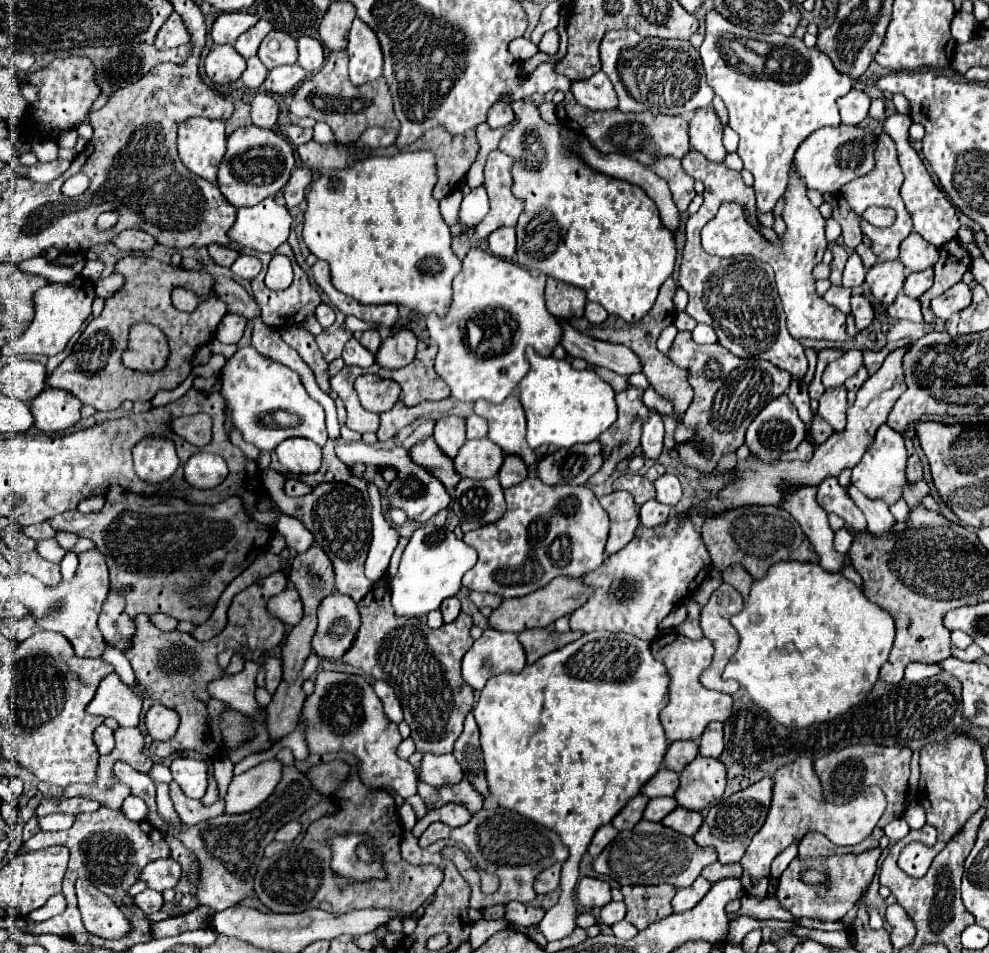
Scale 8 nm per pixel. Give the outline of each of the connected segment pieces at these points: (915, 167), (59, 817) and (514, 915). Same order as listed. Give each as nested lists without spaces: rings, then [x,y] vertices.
[[[895,113],[891,115],[885,123],[883,123],[883,131],[895,141],[897,145],[897,153],[899,153],[899,163],[901,169],[905,173],[905,183],[901,187],[901,197],[907,205],[907,211],[913,217],[913,229],[929,243],[933,245],[945,245],[947,241],[951,241],[957,231],[959,231],[959,219],[957,219],[957,209],[953,207],[953,203],[947,199],[947,195],[933,183],[931,175],[927,173],[921,157],[917,155],[917,151],[911,147],[909,143],[909,127],[911,127],[911,117],[909,115],[901,115]]]
[[[53,813],[53,815],[47,815],[45,819],[39,819],[39,825],[43,831],[69,829],[73,823],[75,823],[75,817],[69,813]]]
[[[511,901],[505,905],[505,921],[509,925],[533,925],[539,923],[543,919],[545,911],[539,907],[531,907],[531,905],[523,905],[519,901]]]

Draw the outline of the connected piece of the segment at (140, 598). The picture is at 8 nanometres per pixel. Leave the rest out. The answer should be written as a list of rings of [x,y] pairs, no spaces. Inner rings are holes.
[[[121,485],[109,487],[105,507],[99,513],[83,515],[79,511],[69,511],[69,513],[53,517],[53,527],[77,533],[79,537],[89,537],[91,541],[95,541],[97,549],[107,559],[111,587],[131,589],[127,595],[127,607],[125,607],[125,611],[129,611],[129,617],[135,617],[139,613],[147,613],[147,615],[167,613],[179,621],[191,621],[195,625],[201,625],[211,617],[223,589],[239,573],[243,573],[263,549],[267,549],[267,541],[269,541],[269,533],[257,521],[247,517],[239,497],[227,497],[217,505],[193,505],[177,497],[173,501],[171,497],[157,499],[157,495],[139,497],[123,489]],[[185,587],[193,587],[193,593],[197,593],[201,605],[195,607],[187,601]]]

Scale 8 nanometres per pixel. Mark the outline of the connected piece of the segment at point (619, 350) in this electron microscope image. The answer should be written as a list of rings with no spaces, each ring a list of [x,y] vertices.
[[[561,319],[559,323],[563,327],[561,345],[569,355],[581,357],[587,363],[597,365],[597,367],[607,367],[619,375],[631,375],[631,373],[641,371],[641,363],[637,363],[637,355],[633,355],[629,347],[591,339],[579,333],[577,329],[573,329],[565,319]]]

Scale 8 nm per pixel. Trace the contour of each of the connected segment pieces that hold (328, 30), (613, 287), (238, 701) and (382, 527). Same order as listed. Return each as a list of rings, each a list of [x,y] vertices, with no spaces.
[[[339,1],[339,3],[329,5],[329,9],[319,25],[319,35],[321,35],[321,41],[327,45],[327,49],[331,49],[331,51],[345,49],[347,33],[351,29],[353,19],[355,19],[353,3]]]
[[[523,99],[511,101],[511,109],[513,109],[515,115],[519,117],[519,123],[517,123],[509,133],[505,133],[505,137],[503,137],[501,143],[499,143],[499,149],[505,151],[507,155],[515,157],[515,165],[513,165],[513,193],[515,193],[519,199],[525,201],[525,209],[523,209],[523,213],[521,213],[521,217],[519,217],[519,223],[517,223],[517,263],[523,265],[523,267],[527,267],[527,269],[537,269],[537,271],[541,271],[541,273],[545,273],[545,275],[549,275],[549,277],[553,277],[553,279],[557,279],[557,281],[563,281],[563,283],[567,283],[567,285],[575,285],[575,287],[579,287],[579,289],[585,289],[587,299],[589,299],[589,301],[595,301],[595,303],[601,303],[609,315],[617,315],[617,317],[625,319],[625,321],[637,321],[637,319],[641,319],[641,317],[653,307],[661,283],[671,277],[673,267],[675,267],[675,255],[677,255],[673,231],[669,231],[669,229],[663,225],[655,201],[653,201],[641,187],[637,187],[637,185],[631,185],[631,183],[621,181],[621,179],[607,177],[607,175],[603,175],[603,173],[597,173],[597,171],[585,167],[585,165],[581,163],[581,159],[577,159],[577,155],[569,151],[569,141],[561,139],[561,135],[559,135],[561,125],[559,125],[559,123],[557,123],[557,125],[547,125],[547,123],[539,117],[539,111],[537,111],[537,107],[535,107],[533,103],[523,101]]]
[[[245,661],[241,673],[227,675],[223,679],[209,683],[209,693],[221,701],[225,701],[235,711],[249,715],[253,719],[267,719],[265,711],[259,713],[259,705],[255,701],[255,677],[259,673],[259,665],[253,661]]]
[[[375,485],[369,487],[371,505],[373,505],[373,539],[369,547],[369,555],[365,561],[365,577],[381,577],[381,571],[389,565],[389,559],[393,555],[393,549],[397,547],[399,533],[397,529],[385,519],[383,507],[381,507],[381,495]]]

